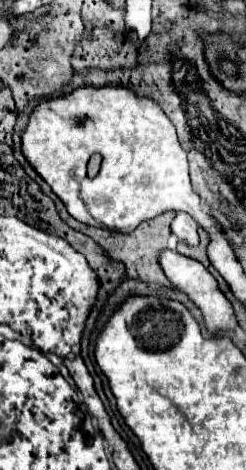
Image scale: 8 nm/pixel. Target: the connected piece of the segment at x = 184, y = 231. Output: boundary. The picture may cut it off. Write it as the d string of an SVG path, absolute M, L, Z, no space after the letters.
M178 213L174 217L172 233L178 235L188 245L198 245L198 223L194 223L188 213Z

